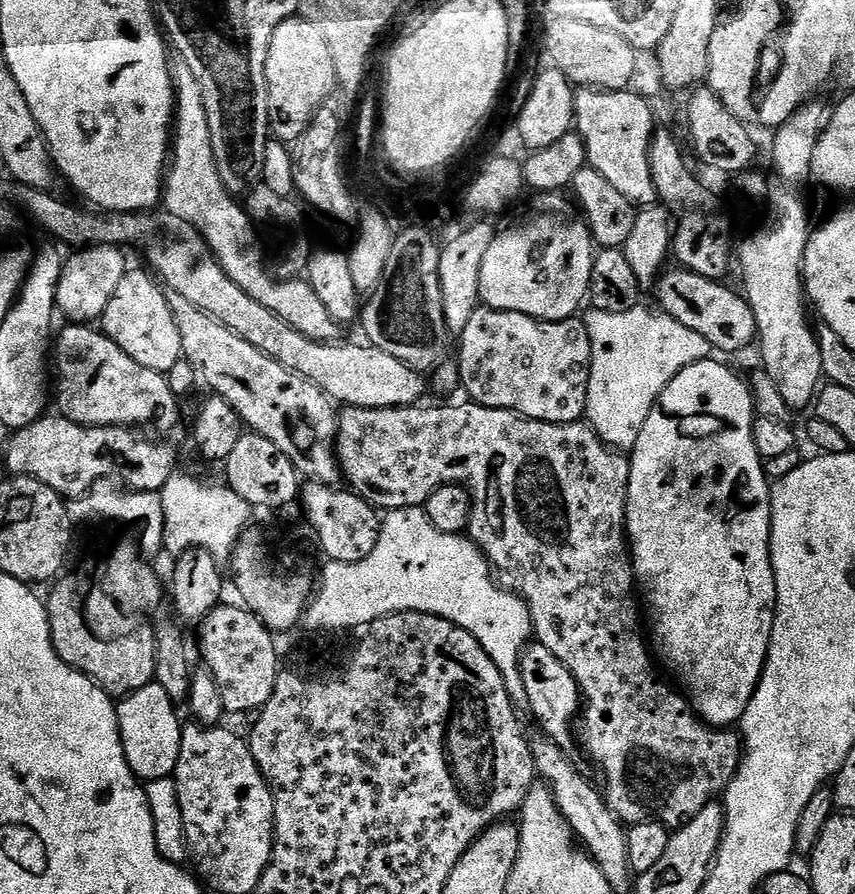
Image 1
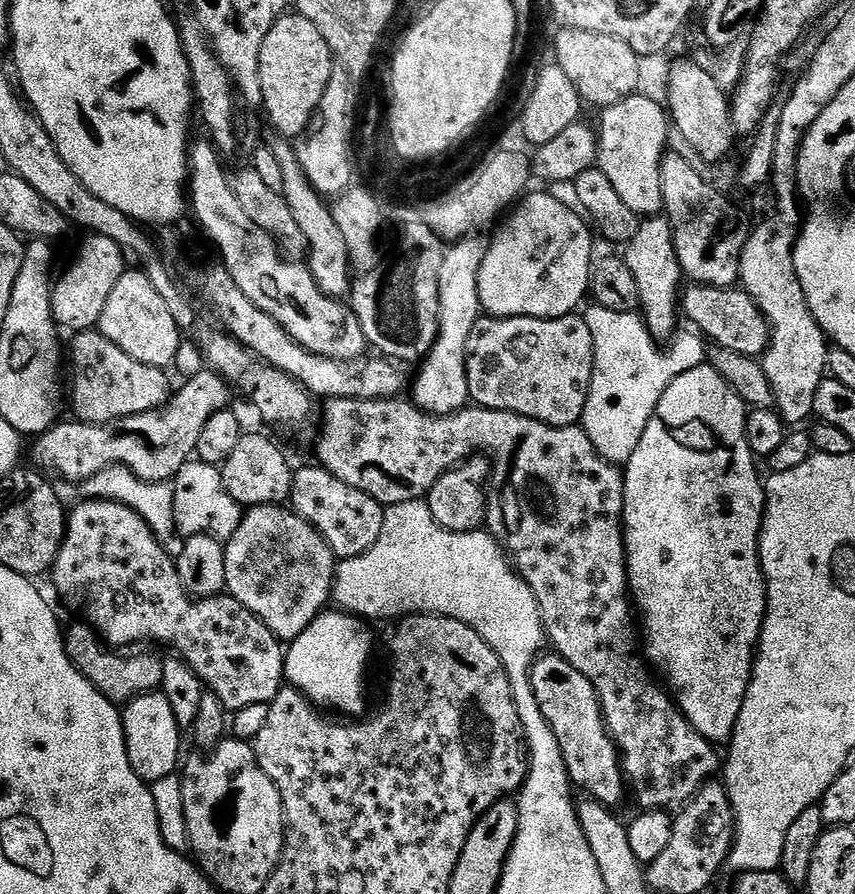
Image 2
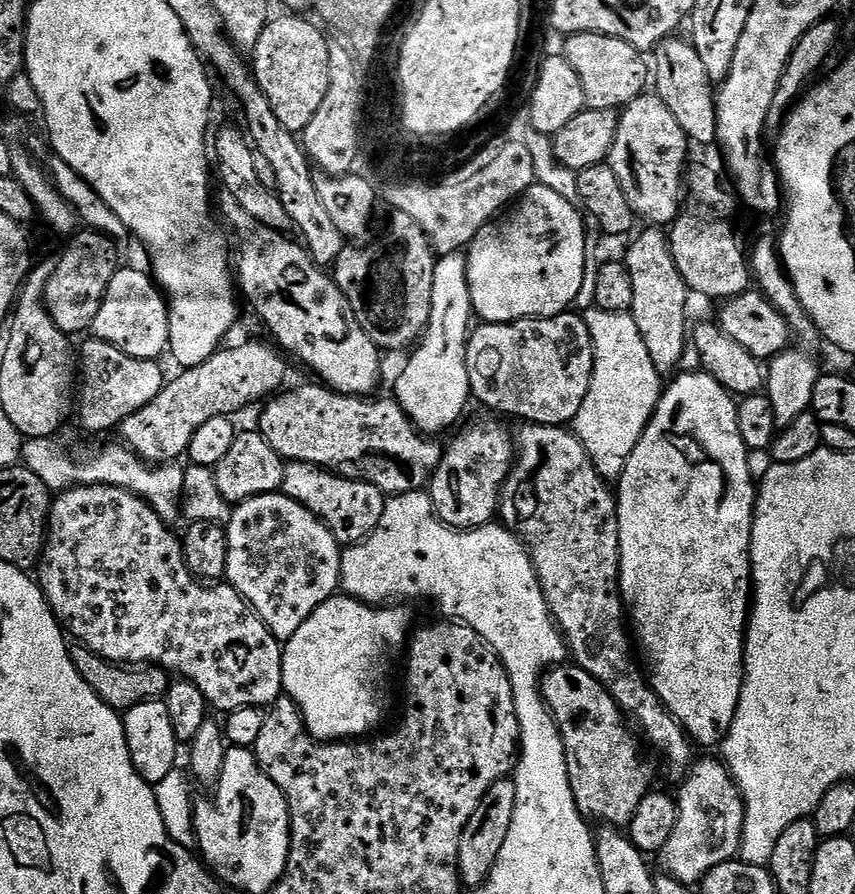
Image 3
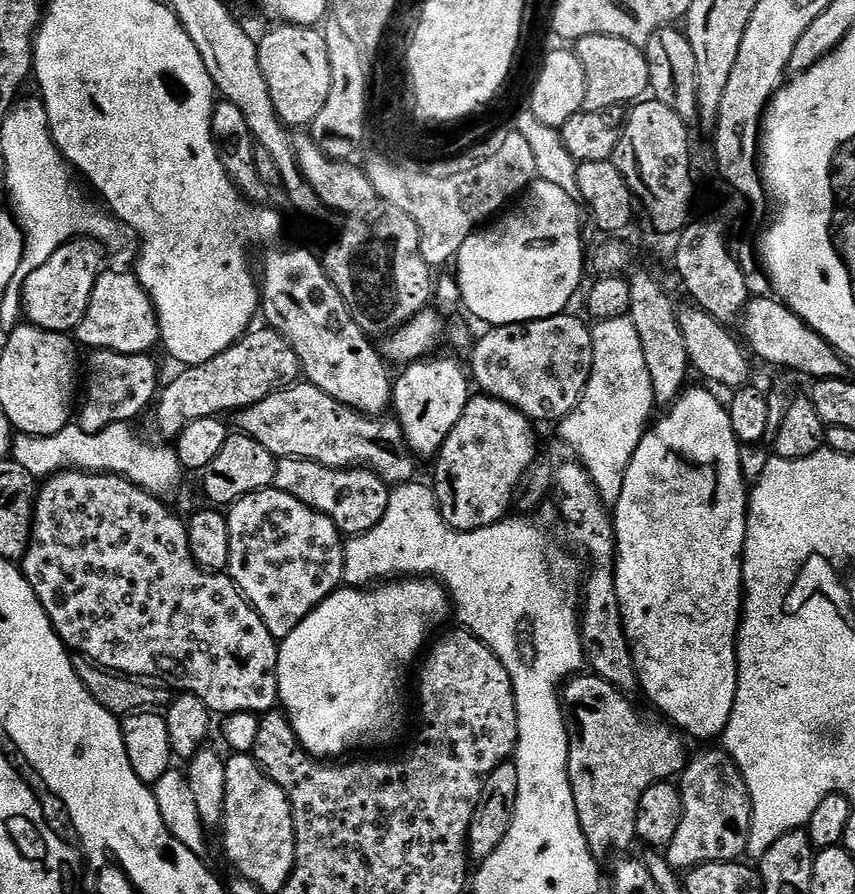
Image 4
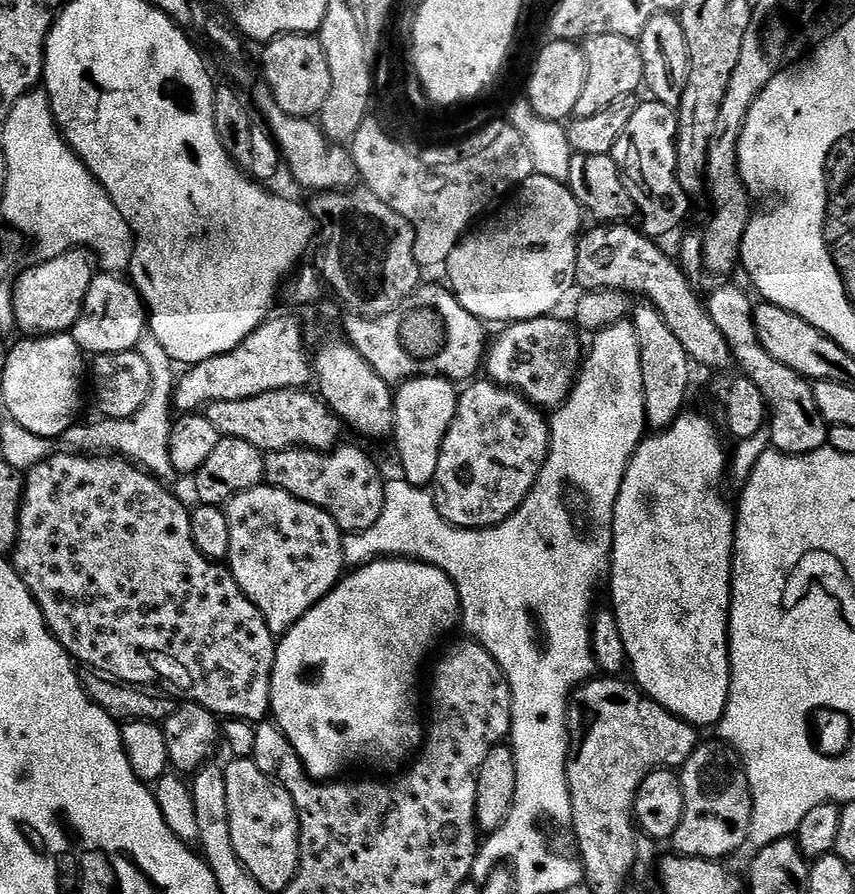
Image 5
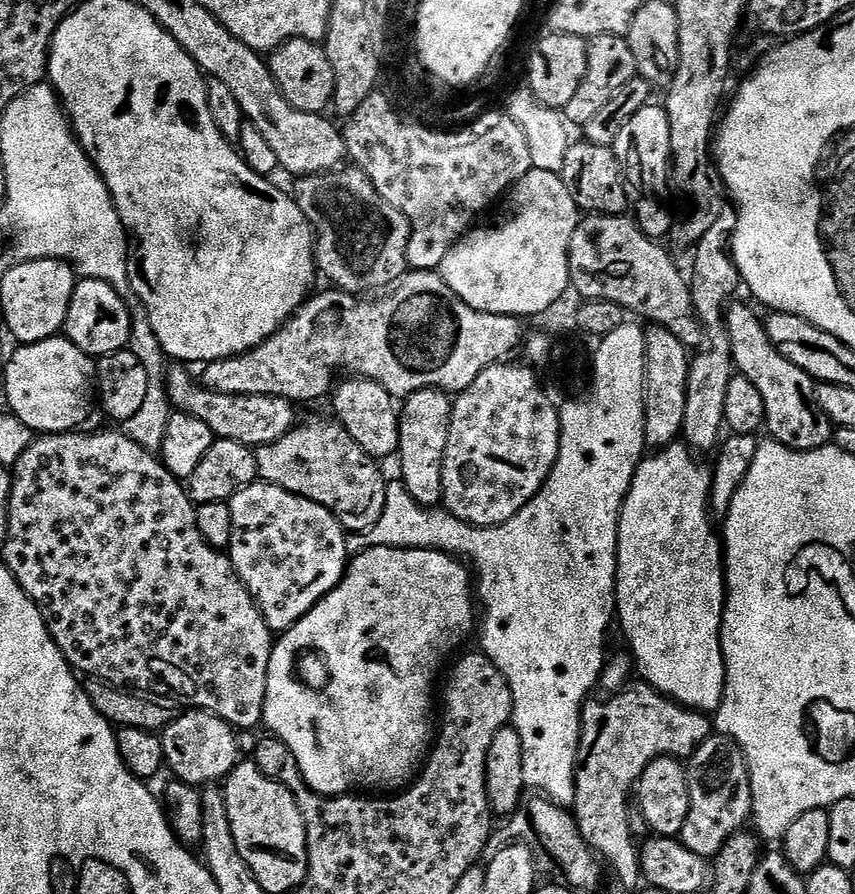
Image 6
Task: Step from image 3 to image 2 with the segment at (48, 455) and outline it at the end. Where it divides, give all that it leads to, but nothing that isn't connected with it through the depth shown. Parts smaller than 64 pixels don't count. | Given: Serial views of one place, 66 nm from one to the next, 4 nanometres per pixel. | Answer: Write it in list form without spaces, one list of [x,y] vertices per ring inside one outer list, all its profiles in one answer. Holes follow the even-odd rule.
[[[111,464],[101,472],[89,477],[88,480],[73,482],[63,478],[57,479],[54,484],[58,498],[64,501],[65,505],[71,506],[81,500],[113,500],[119,504],[130,506],[150,526],[150,530],[160,539],[165,546],[172,546],[177,543],[178,533],[176,530],[176,519],[174,518],[174,490],[167,480],[162,482],[150,482],[138,478],[126,466]]]

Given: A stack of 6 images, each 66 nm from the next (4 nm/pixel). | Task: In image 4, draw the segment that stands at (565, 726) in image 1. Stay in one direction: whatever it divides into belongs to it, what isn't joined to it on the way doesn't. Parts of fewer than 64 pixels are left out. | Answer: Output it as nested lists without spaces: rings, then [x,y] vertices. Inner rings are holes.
[[[577,674],[562,689],[564,720],[568,723],[570,790],[578,806],[578,822],[582,822],[582,834],[586,834],[590,850],[598,858],[604,858],[611,852],[631,849],[628,847],[637,843],[636,815],[642,794],[646,794],[650,786],[679,777],[690,759],[690,751],[684,745],[685,737],[671,723],[660,719],[651,724],[646,717],[640,716],[639,710],[624,696],[627,695],[621,689],[595,674]]]

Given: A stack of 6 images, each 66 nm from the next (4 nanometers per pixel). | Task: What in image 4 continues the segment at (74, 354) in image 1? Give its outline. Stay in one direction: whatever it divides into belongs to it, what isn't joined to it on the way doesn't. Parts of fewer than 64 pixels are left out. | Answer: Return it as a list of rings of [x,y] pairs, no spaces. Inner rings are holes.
[[[93,351],[88,360],[88,393],[83,393],[78,408],[78,423],[88,432],[97,432],[111,424],[126,424],[135,421],[135,416],[144,407],[157,399],[161,387],[160,372],[145,354],[118,354],[117,352]]]

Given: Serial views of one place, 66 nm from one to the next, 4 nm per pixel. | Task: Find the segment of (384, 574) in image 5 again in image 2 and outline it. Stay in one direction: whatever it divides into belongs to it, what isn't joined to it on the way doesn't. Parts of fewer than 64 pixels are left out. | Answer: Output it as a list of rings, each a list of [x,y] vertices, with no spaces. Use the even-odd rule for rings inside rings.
[[[325,610],[298,634],[296,640],[287,645],[284,658],[284,674],[287,683],[321,710],[331,710],[348,718],[360,718],[365,715],[364,675],[368,672],[368,659],[372,656],[372,632],[359,616],[343,610]]]

